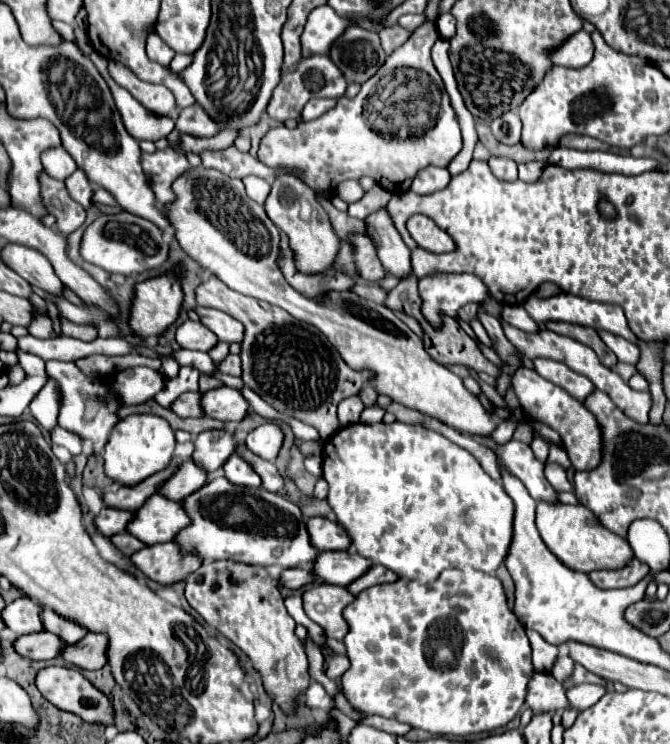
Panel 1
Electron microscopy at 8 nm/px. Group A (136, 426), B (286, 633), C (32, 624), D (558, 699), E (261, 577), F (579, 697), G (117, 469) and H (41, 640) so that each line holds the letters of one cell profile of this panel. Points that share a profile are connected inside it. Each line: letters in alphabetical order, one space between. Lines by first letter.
A G
B E
C
D
F
H

